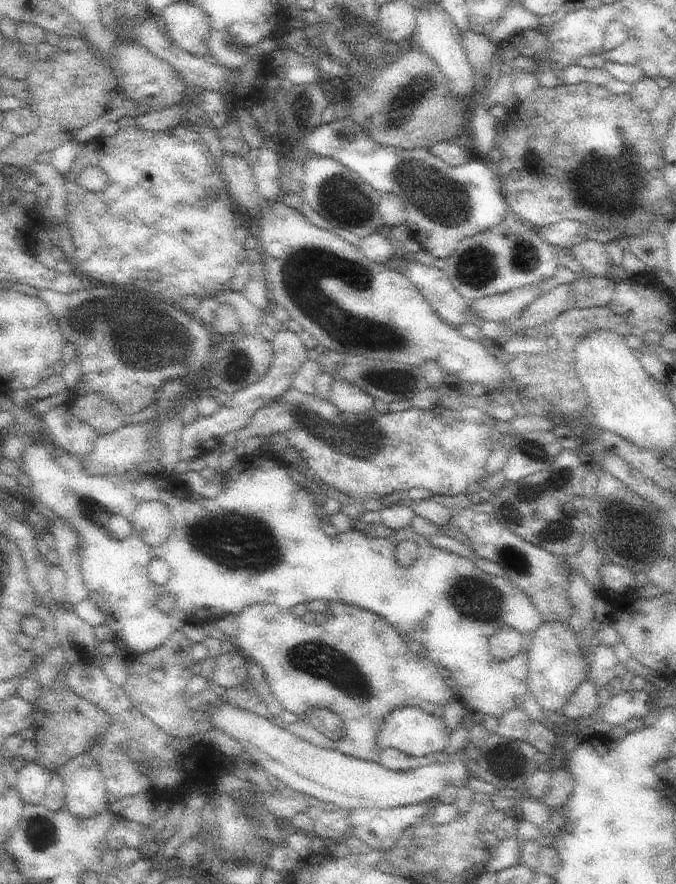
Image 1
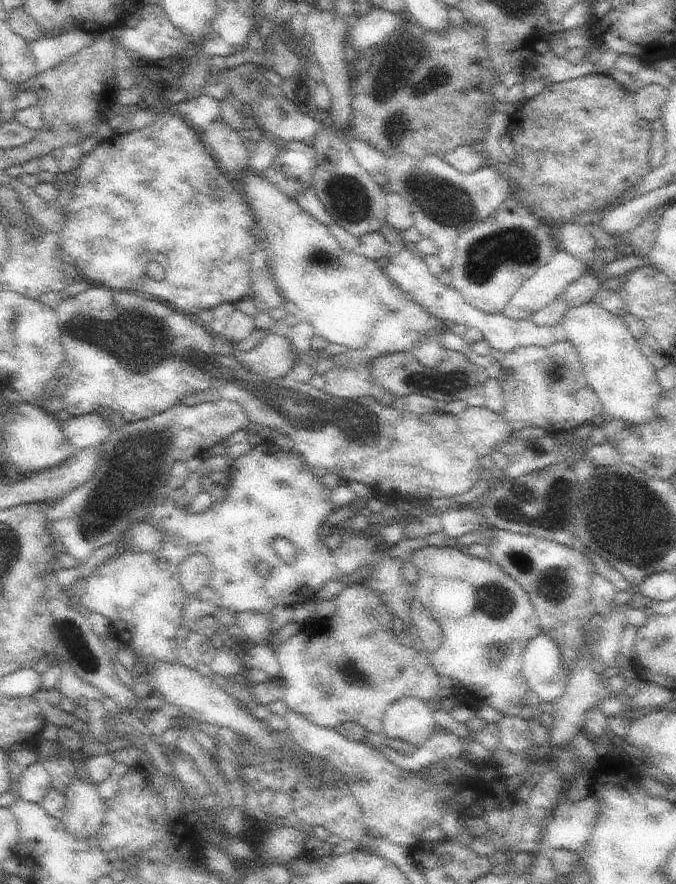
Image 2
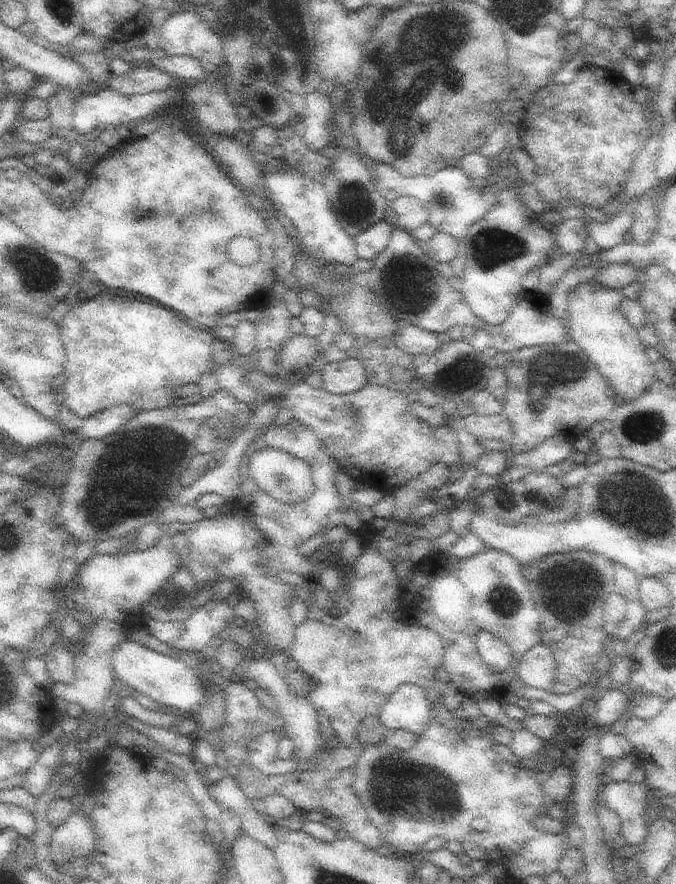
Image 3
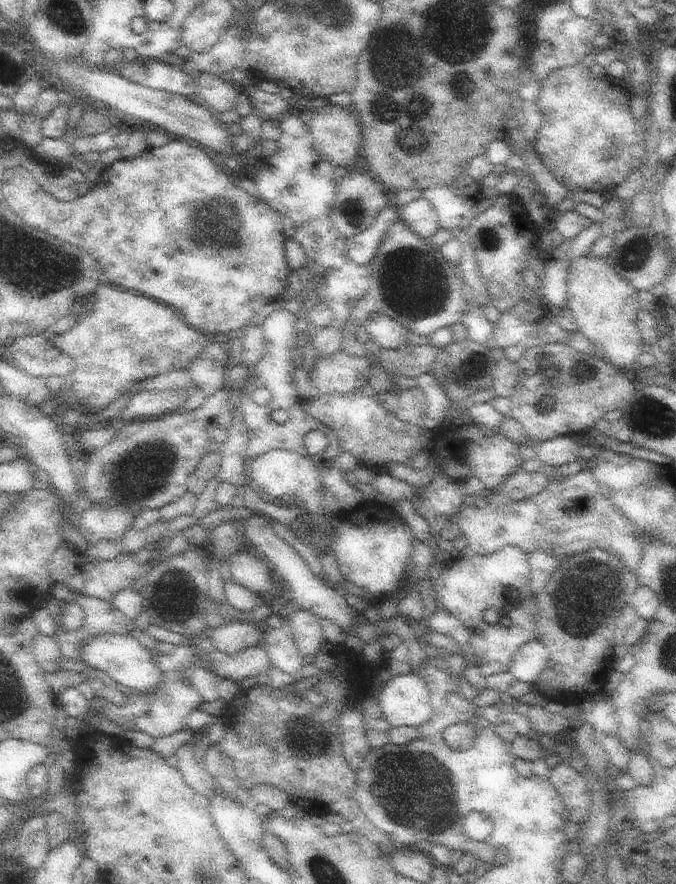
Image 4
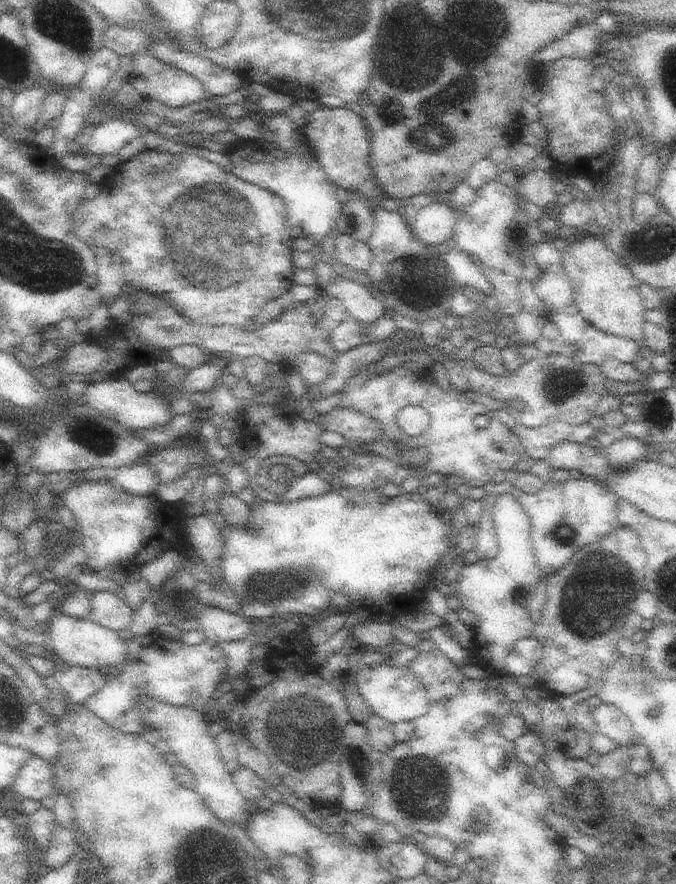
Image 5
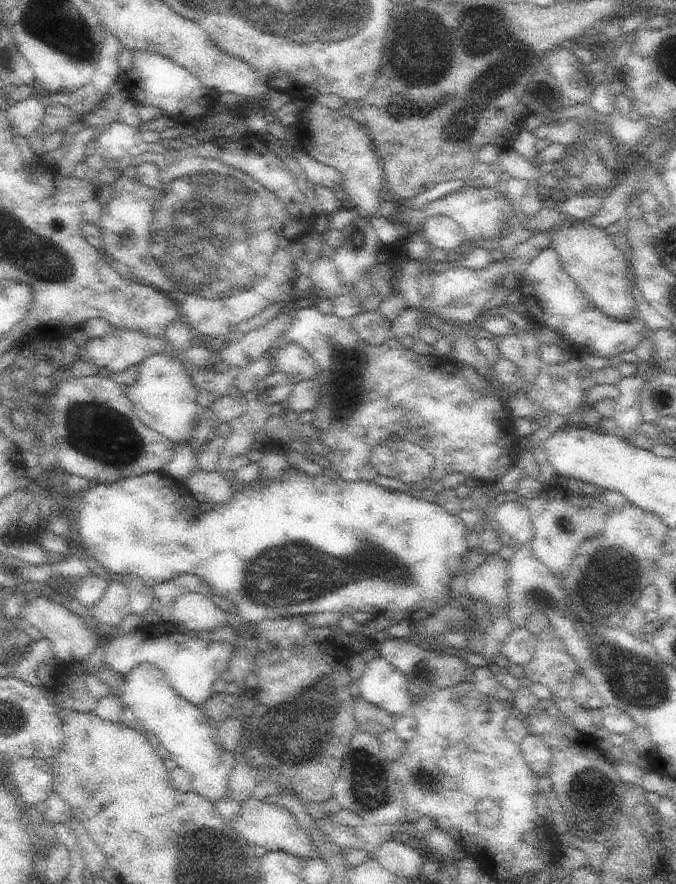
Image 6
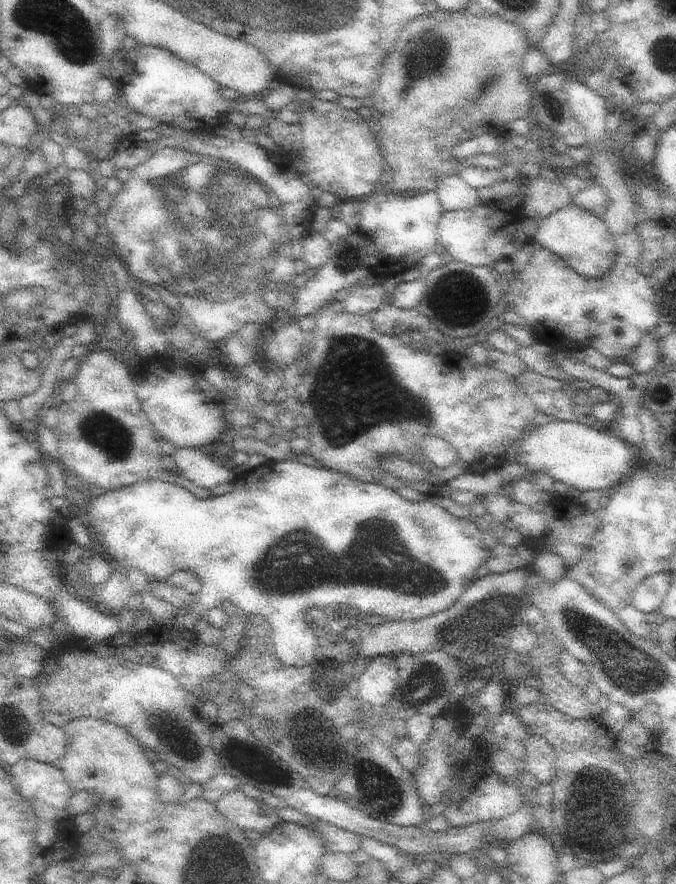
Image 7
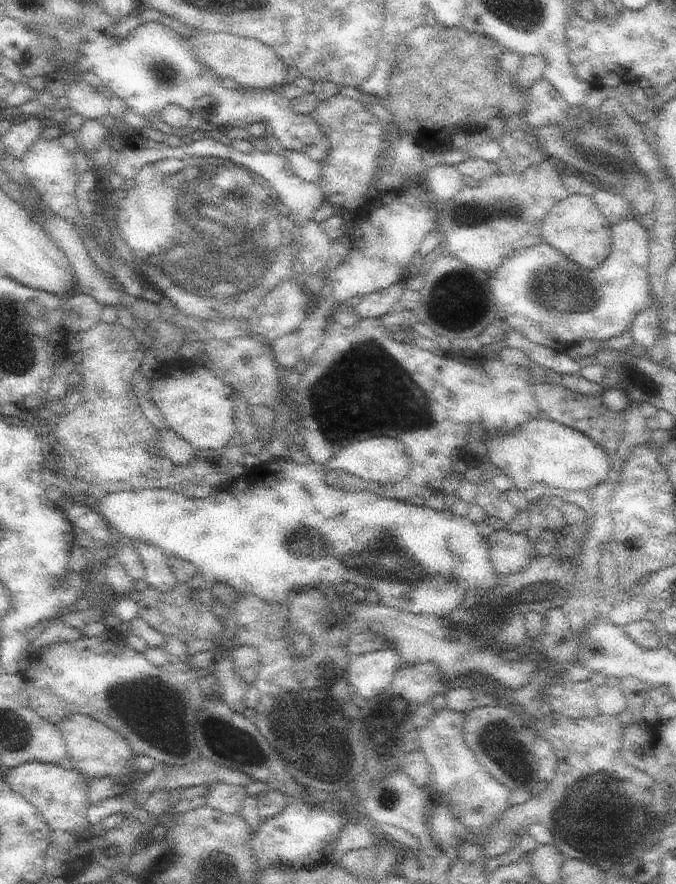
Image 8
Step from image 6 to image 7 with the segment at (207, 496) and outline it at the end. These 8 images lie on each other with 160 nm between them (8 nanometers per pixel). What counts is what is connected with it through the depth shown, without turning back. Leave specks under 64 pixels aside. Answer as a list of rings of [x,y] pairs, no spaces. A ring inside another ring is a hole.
[[[177,448],[172,455],[178,473],[198,486],[210,489],[224,482],[234,482],[237,474],[221,466],[208,450]]]

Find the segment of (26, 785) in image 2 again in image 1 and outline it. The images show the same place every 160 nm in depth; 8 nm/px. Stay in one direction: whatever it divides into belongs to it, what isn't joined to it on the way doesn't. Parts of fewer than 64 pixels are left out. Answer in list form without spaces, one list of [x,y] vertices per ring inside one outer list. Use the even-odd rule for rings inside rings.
[[[25,763],[18,772],[11,772],[14,786],[17,787],[25,804],[41,805],[53,772],[40,763]]]

